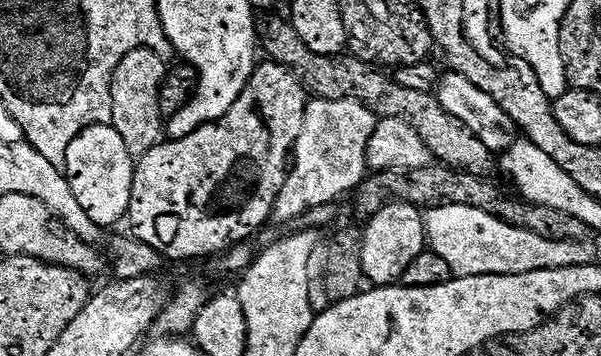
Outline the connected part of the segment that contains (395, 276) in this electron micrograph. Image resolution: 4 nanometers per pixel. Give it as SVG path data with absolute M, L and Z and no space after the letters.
M390 203L362 228L361 261L366 282L371 285L395 285L400 282L405 268L428 246L425 215L420 208L408 203Z

